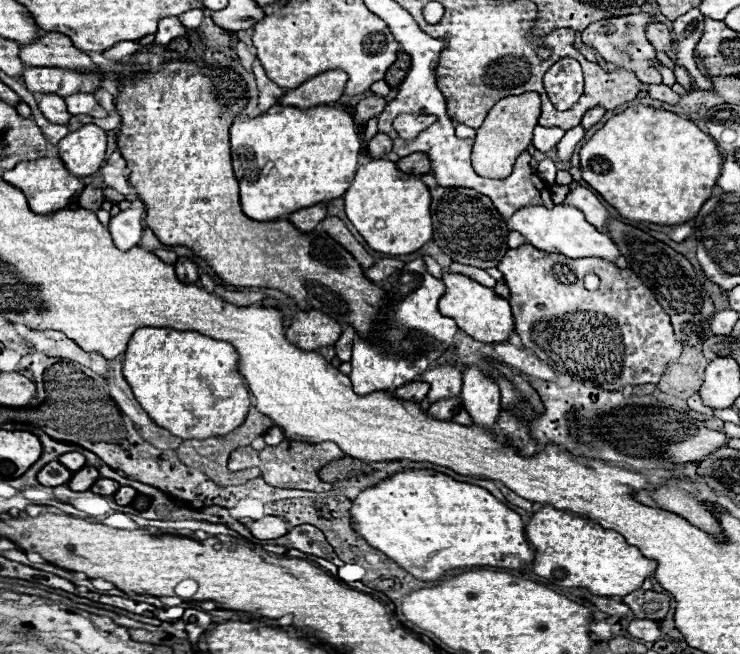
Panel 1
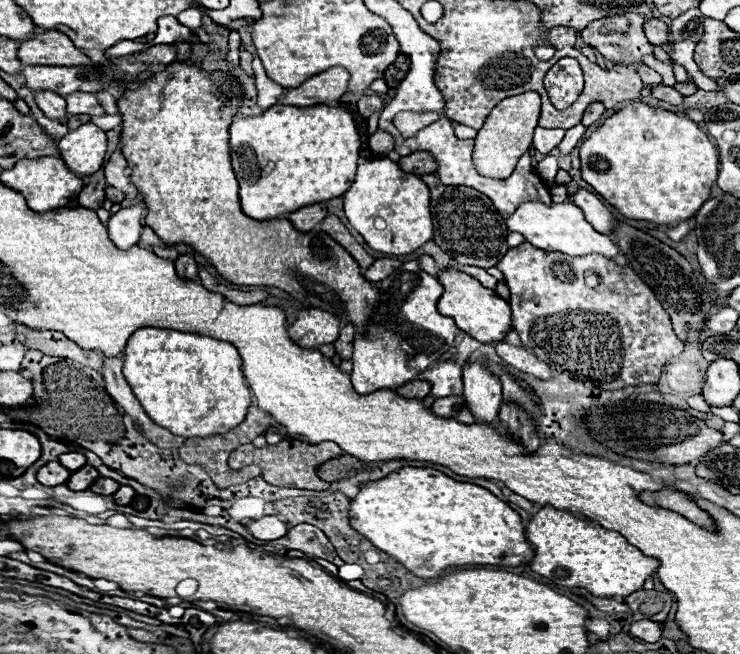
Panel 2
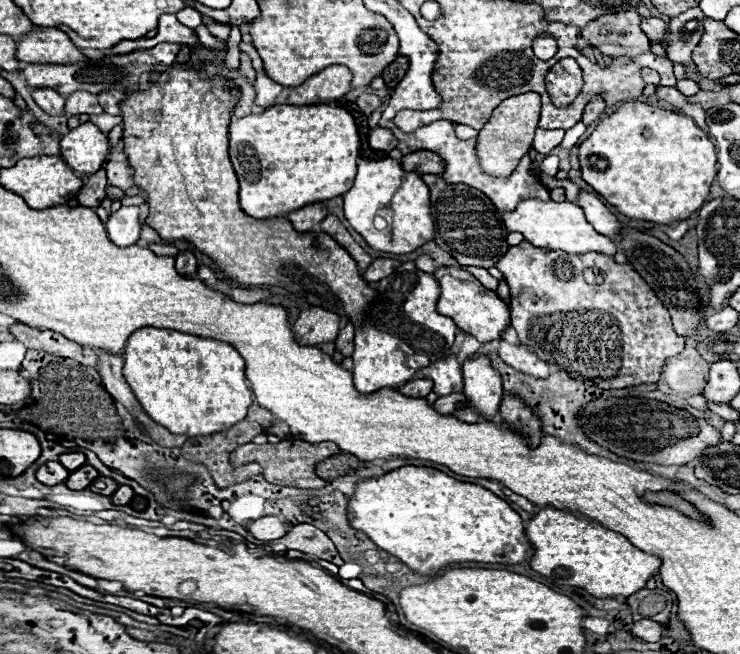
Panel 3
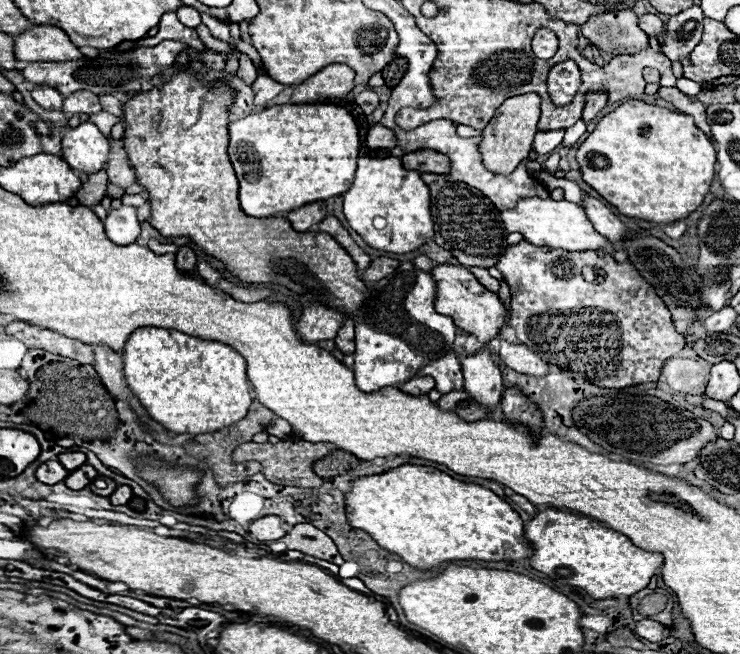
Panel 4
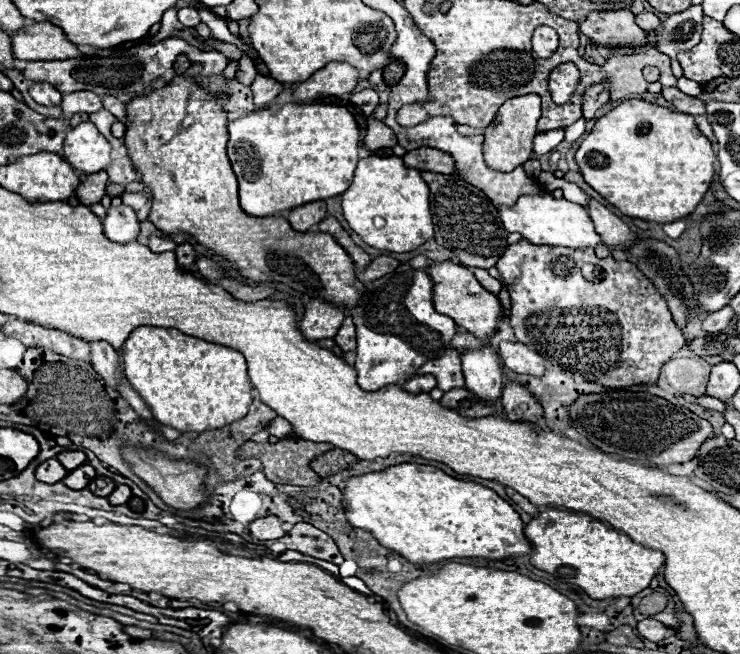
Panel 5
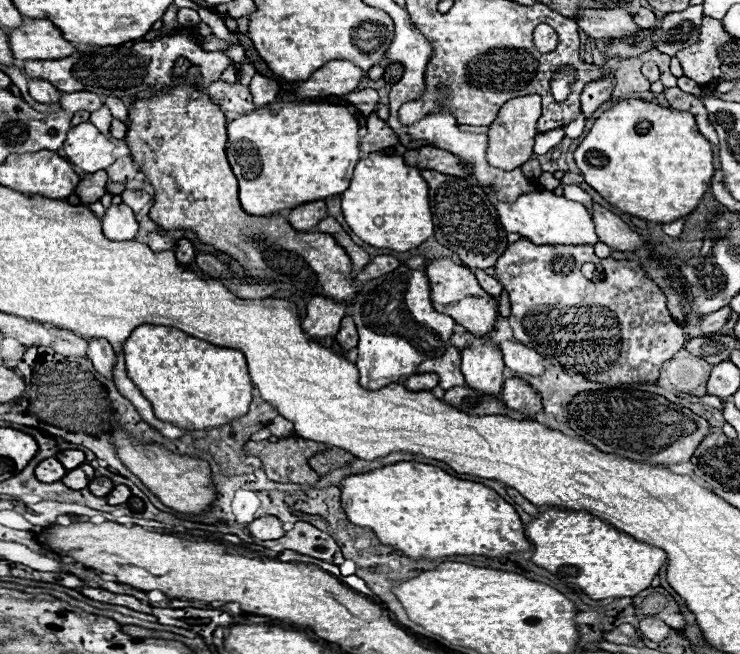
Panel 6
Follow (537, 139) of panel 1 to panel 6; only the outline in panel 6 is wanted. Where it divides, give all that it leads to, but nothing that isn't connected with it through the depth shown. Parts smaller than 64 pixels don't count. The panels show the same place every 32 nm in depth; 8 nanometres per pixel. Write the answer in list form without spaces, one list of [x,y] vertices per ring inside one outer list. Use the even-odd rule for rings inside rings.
[[[562,128],[538,134],[536,136],[536,144],[534,144],[534,154],[546,154],[546,152],[550,152],[562,138],[564,138],[564,130]]]

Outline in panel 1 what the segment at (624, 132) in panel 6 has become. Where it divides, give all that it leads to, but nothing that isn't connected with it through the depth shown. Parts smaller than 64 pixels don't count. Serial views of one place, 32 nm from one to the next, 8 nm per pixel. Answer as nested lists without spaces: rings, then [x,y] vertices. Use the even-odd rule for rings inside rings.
[[[644,104],[628,106],[618,116],[612,116],[580,148],[582,178],[598,194],[602,194],[602,198],[620,212],[620,216],[628,220],[654,222],[664,226],[676,226],[696,216],[702,204],[712,196],[712,186],[720,176],[720,162],[722,162],[722,154],[718,146],[692,120]]]

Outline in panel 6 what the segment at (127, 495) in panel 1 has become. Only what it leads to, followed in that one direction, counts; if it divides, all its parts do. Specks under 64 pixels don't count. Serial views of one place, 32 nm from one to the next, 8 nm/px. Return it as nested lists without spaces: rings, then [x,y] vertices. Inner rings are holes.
[[[120,484],[120,486],[114,486],[114,490],[112,490],[112,492],[106,496],[108,504],[112,504],[112,506],[124,504],[128,498],[130,498],[130,488],[128,488],[128,486],[124,486],[124,484]]]

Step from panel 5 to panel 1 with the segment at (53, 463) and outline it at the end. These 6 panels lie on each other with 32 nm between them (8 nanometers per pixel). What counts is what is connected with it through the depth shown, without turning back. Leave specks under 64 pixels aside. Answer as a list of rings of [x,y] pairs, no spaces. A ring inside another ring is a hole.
[[[48,462],[38,472],[38,482],[44,486],[60,486],[60,484],[66,484],[70,478],[72,478],[72,472],[64,468],[60,462]]]

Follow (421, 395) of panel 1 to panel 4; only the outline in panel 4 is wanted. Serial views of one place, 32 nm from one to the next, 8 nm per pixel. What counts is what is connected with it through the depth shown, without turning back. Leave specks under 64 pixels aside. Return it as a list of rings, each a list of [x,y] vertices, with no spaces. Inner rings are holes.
[[[424,376],[424,378],[412,378],[412,380],[404,382],[404,384],[400,386],[400,390],[406,392],[406,394],[412,394],[412,396],[420,396],[420,394],[428,394],[434,386],[436,386],[434,378]]]

